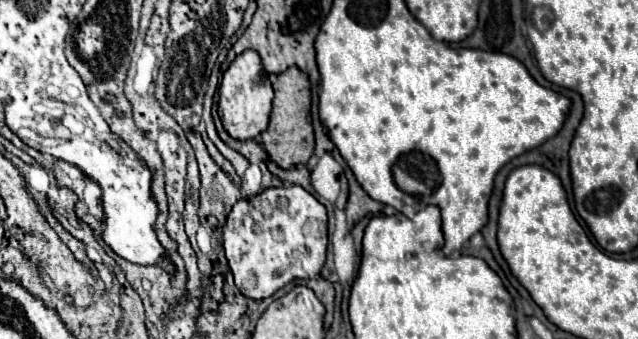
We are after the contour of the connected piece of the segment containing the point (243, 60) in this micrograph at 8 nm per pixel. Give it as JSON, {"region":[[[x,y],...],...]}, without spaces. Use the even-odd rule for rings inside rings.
{"region":[[[244,50],[224,72],[218,98],[218,114],[226,132],[236,140],[252,140],[268,128],[272,110],[272,84],[262,68],[262,60],[256,50]]]}

